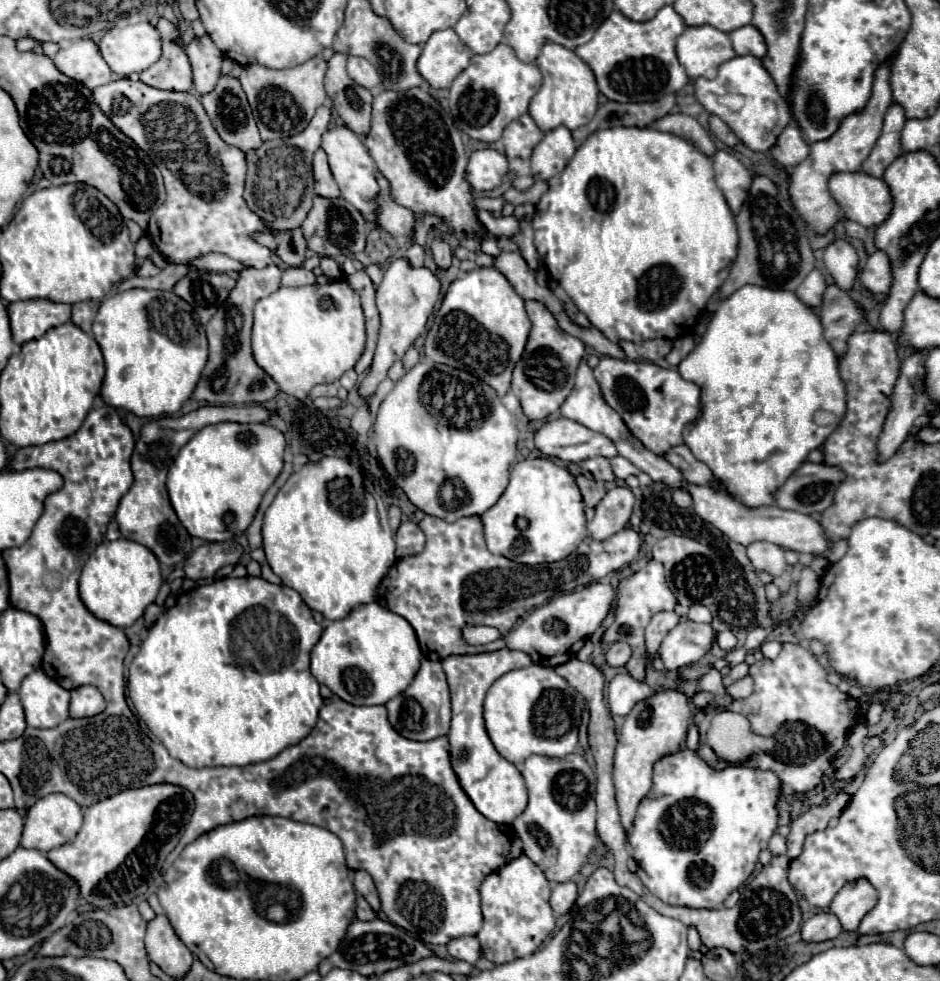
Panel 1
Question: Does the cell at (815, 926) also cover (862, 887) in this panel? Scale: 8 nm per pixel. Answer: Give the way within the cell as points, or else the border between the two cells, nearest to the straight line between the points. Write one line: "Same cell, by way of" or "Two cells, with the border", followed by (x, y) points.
Two cells, with the border (827, 910), (831, 911), (833, 914), (835, 914), (835, 916), (837, 916), (839, 922), (841, 922), (843, 932)

